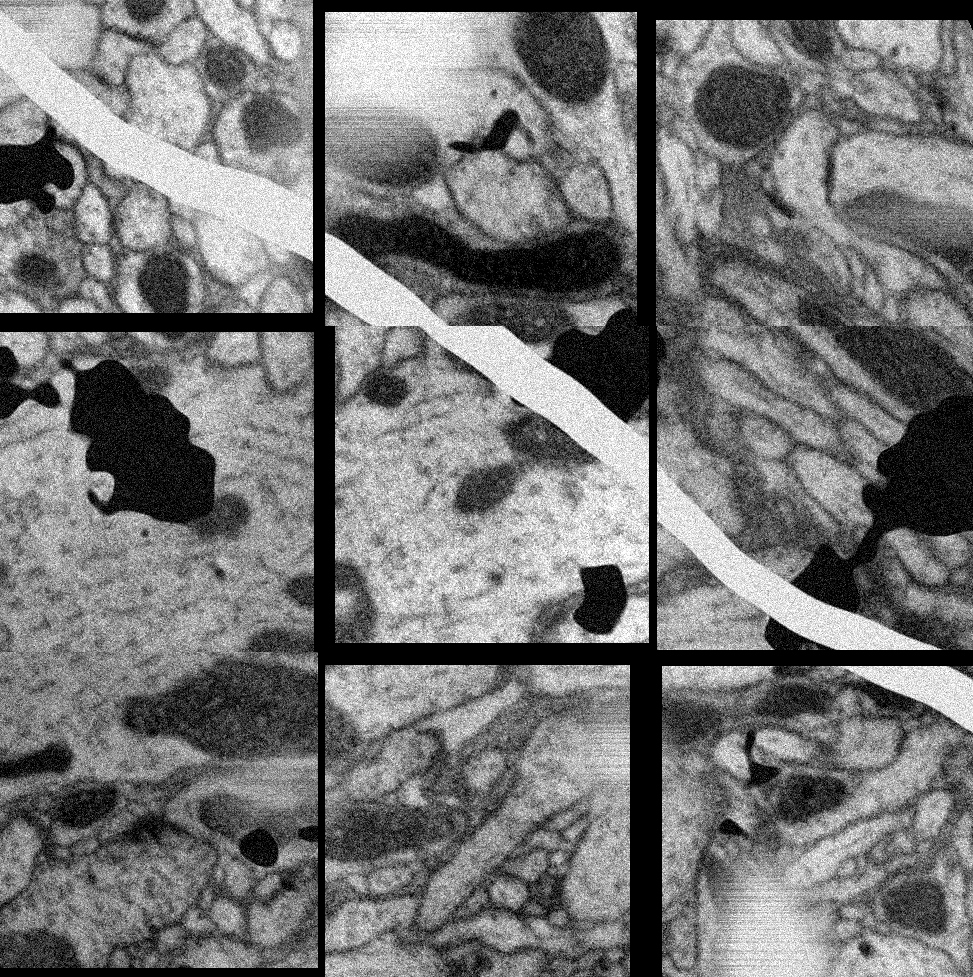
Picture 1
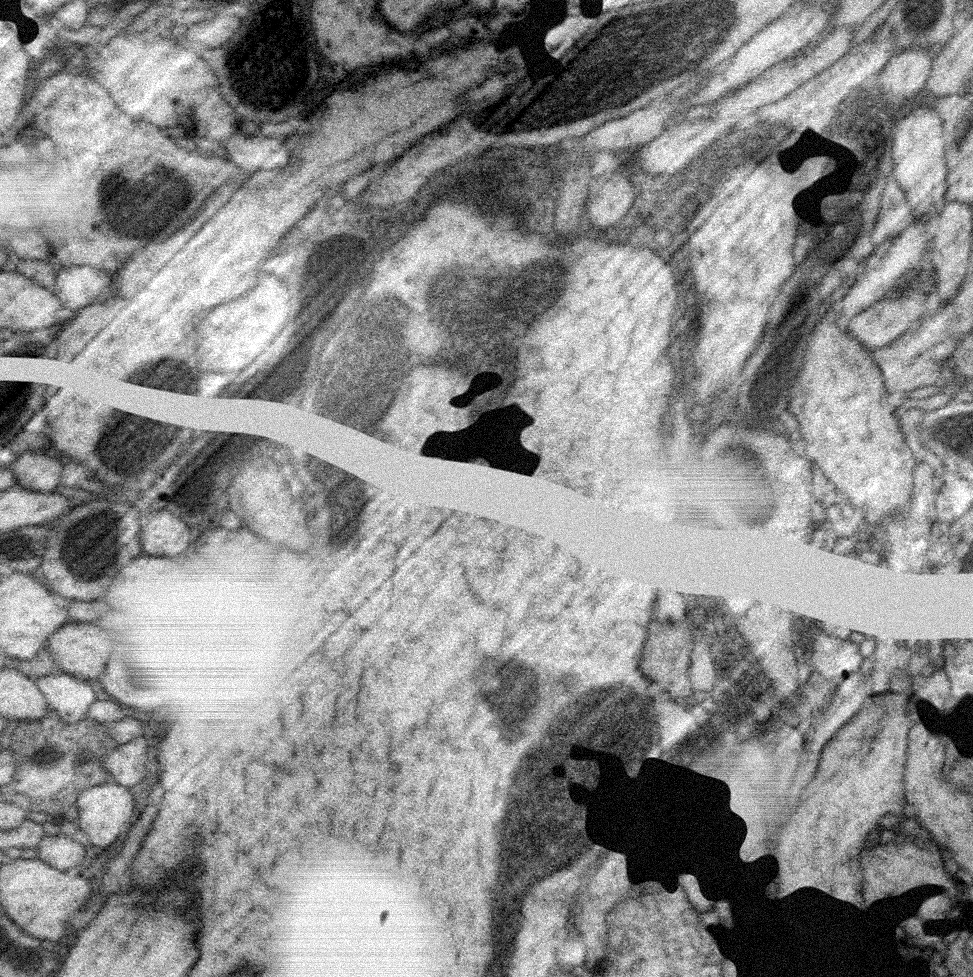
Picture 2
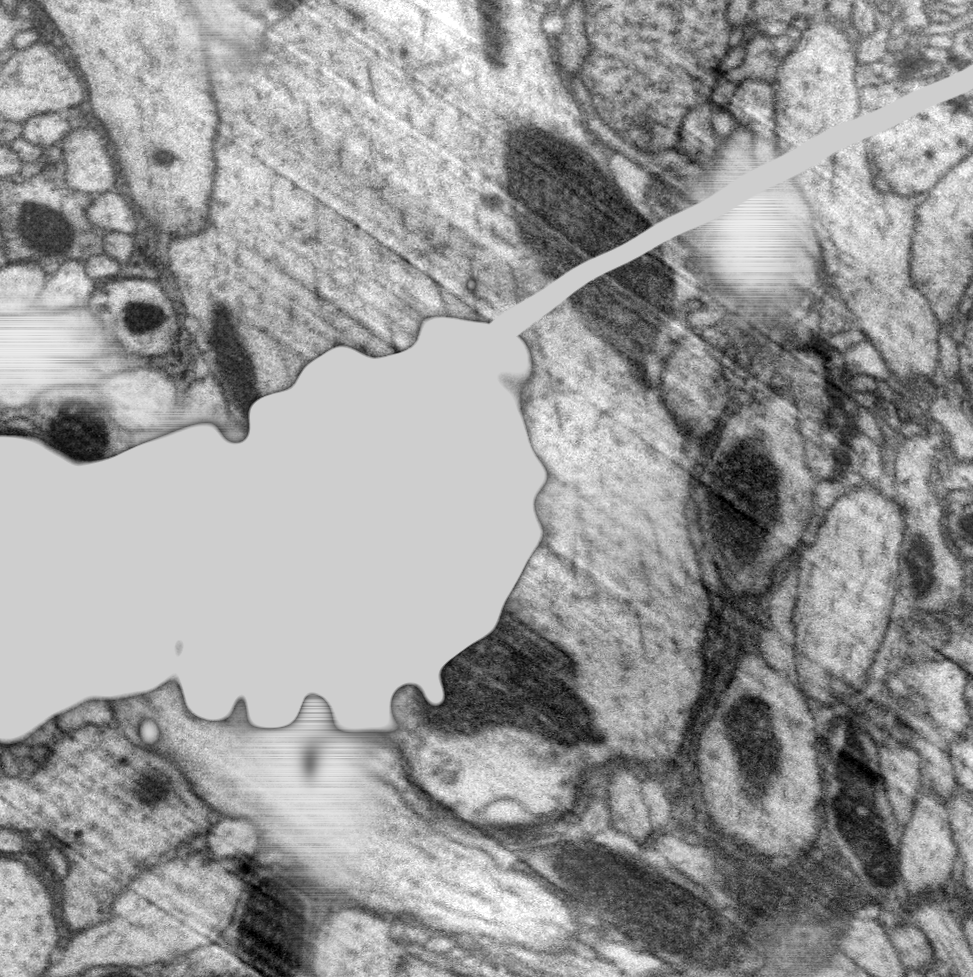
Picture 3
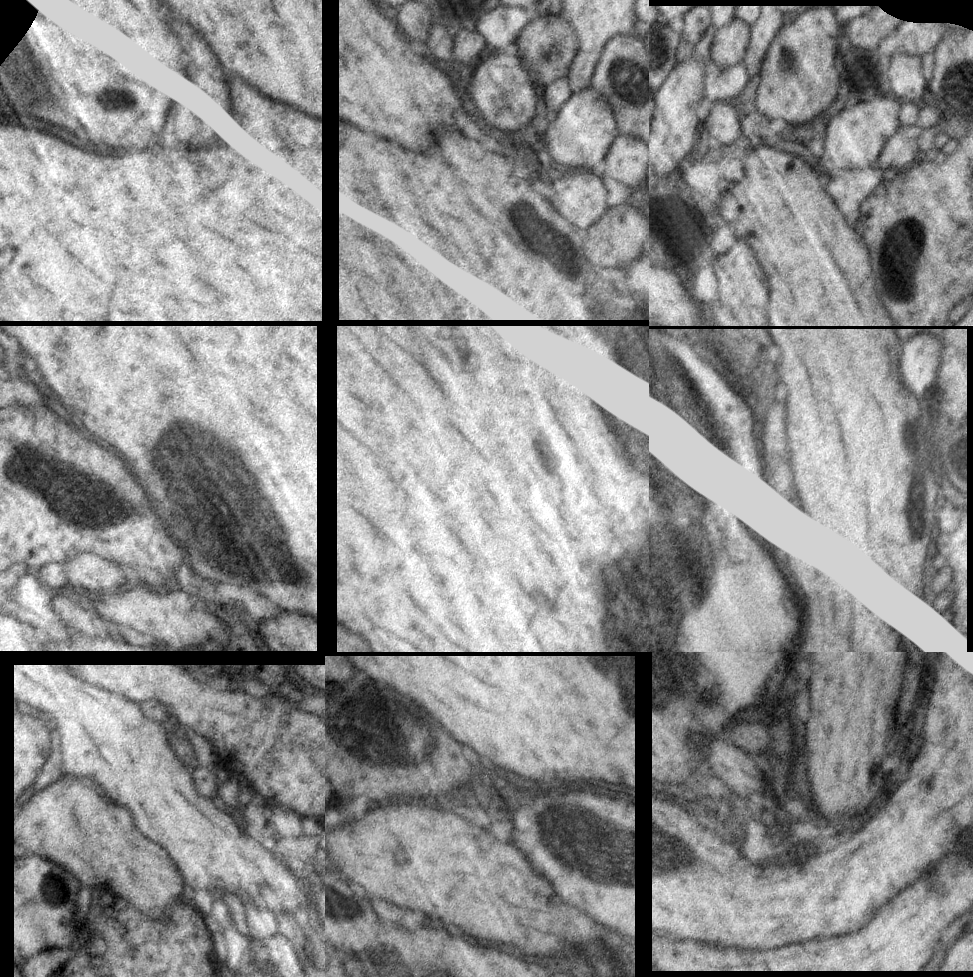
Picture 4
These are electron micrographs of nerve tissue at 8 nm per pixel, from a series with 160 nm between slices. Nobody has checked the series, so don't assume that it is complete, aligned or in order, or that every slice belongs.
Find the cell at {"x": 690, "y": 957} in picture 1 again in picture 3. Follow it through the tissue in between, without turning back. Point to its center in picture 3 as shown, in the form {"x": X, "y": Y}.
{"x": 958, "y": 475}

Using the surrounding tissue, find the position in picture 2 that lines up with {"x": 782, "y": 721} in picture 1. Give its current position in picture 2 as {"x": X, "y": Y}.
{"x": 815, "y": 308}

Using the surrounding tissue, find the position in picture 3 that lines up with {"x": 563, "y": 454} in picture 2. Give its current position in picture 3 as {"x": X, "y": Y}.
{"x": 567, "y": 517}

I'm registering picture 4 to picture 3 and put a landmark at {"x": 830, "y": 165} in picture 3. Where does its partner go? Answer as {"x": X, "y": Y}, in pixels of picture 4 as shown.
{"x": 49, "y": 678}

